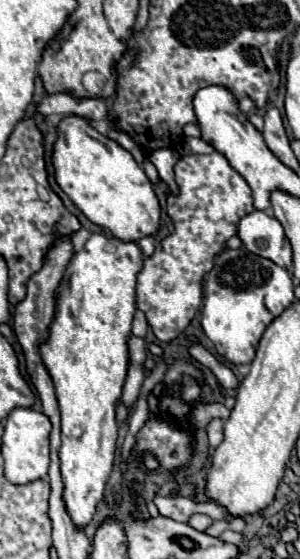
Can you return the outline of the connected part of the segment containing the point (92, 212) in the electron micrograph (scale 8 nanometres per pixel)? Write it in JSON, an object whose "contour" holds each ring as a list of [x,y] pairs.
{"contour":[[[80,115],[64,117],[58,123],[58,137],[52,147],[54,179],[70,201],[96,225],[108,229],[122,241],[138,241],[154,235],[160,227],[160,203],[144,169],[114,139],[98,133]]]}

